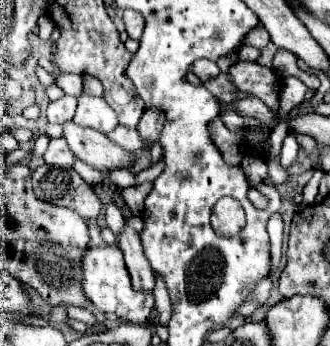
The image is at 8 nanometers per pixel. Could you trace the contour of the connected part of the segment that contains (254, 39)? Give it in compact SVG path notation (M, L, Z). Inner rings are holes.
M258 26L258 28L254 28L254 30L250 30L248 34L246 34L246 38L244 38L244 44L250 44L250 46L256 46L256 48L266 48L266 44L270 42L270 36L268 36L268 32L262 28L262 26Z

